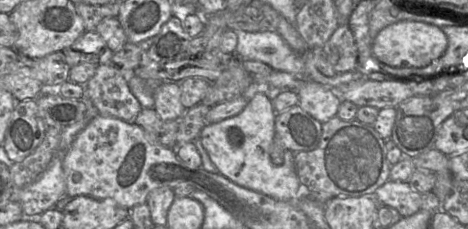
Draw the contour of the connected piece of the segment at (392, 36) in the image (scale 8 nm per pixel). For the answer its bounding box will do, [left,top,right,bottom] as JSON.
[373,21,448,68]

